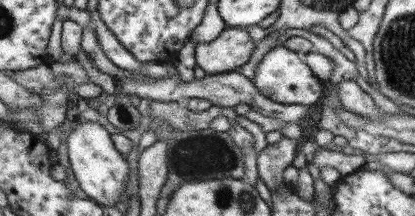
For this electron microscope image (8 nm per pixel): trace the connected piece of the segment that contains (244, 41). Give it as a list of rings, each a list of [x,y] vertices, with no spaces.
[[[225,28],[215,40],[196,44],[196,64],[207,75],[238,70],[251,58],[255,44],[245,29]]]

